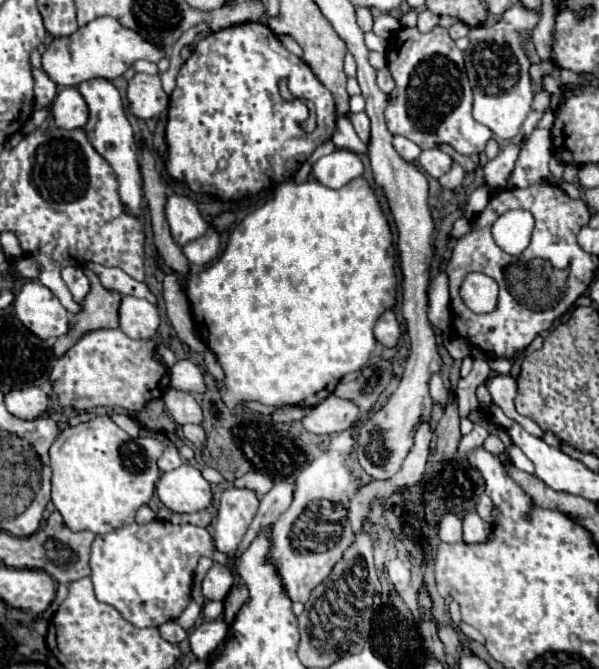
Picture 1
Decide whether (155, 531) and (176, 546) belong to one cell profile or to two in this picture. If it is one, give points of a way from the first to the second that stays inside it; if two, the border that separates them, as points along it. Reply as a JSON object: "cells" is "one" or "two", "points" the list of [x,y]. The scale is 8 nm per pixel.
{"cells":"one","points":[[170,532]]}

